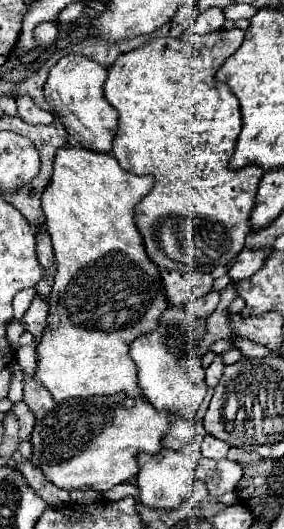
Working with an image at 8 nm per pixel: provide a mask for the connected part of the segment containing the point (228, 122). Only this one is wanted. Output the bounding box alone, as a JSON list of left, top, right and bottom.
[104,28,262,272]

